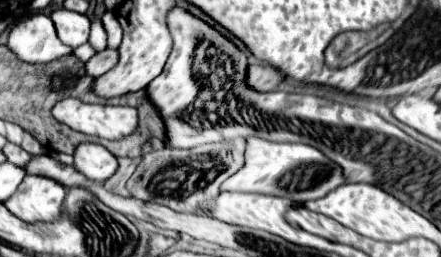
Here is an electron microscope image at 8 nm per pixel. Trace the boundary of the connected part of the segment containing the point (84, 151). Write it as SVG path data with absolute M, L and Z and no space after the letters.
M84 143L74 153L74 167L88 179L106 183L118 171L118 159L102 145Z

